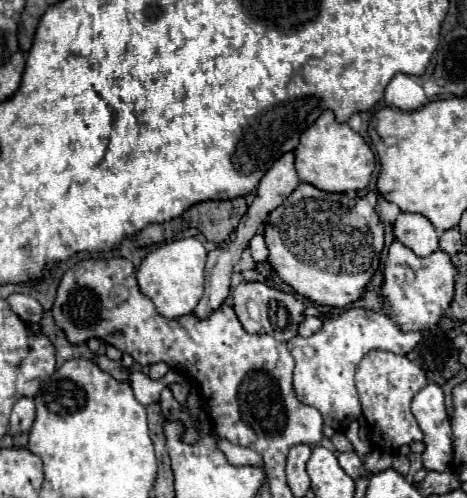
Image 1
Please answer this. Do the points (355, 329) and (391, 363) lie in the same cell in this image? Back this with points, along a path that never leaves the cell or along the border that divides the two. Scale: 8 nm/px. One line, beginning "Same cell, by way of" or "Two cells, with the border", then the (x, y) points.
Two cells, with the border (362, 419), (361, 403), (355, 386), (355, 372), (360, 361), (373, 350), (389, 351), (398, 355), (408, 356)

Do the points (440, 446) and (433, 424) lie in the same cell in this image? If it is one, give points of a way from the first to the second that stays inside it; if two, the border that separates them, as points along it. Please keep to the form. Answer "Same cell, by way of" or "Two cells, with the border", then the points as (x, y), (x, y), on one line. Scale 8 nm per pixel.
Same cell, by way of (435, 436)

